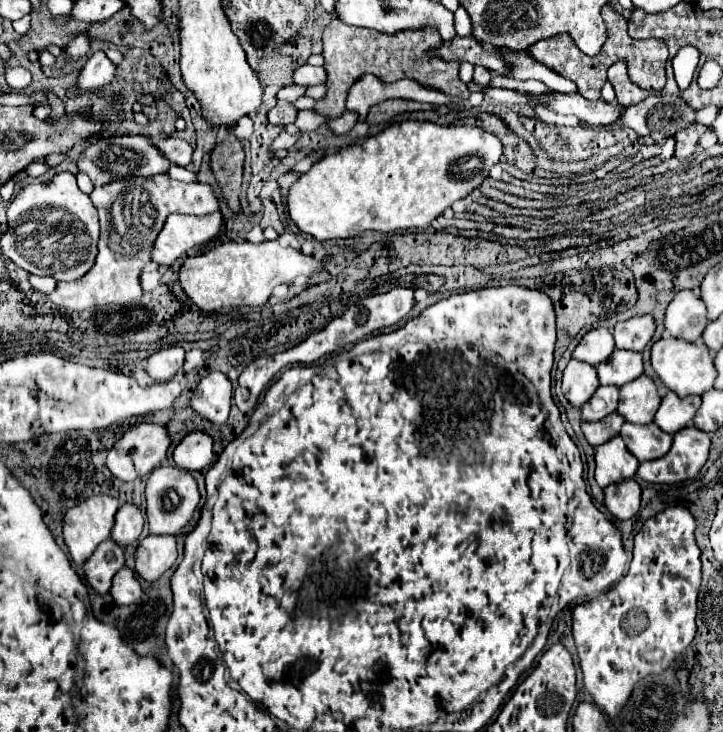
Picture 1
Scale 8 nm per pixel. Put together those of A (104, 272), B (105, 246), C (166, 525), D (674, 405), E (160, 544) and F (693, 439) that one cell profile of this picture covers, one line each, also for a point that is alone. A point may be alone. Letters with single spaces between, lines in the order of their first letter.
A B
C
D
E
F

